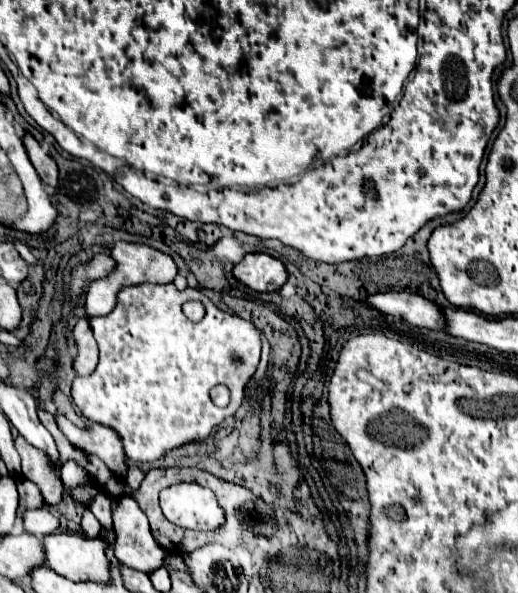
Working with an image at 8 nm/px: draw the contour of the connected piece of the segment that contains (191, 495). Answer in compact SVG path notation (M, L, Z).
M178 483L160 492L164 517L188 529L216 531L224 525L224 509L216 495L198 483Z

